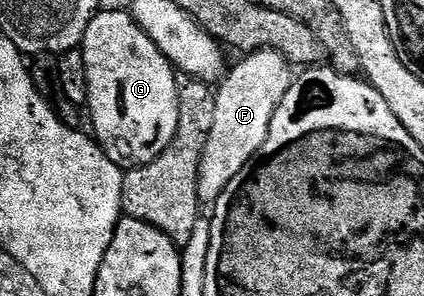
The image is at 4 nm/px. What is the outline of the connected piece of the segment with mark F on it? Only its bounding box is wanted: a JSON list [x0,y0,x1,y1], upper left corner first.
[198,49,292,203]

